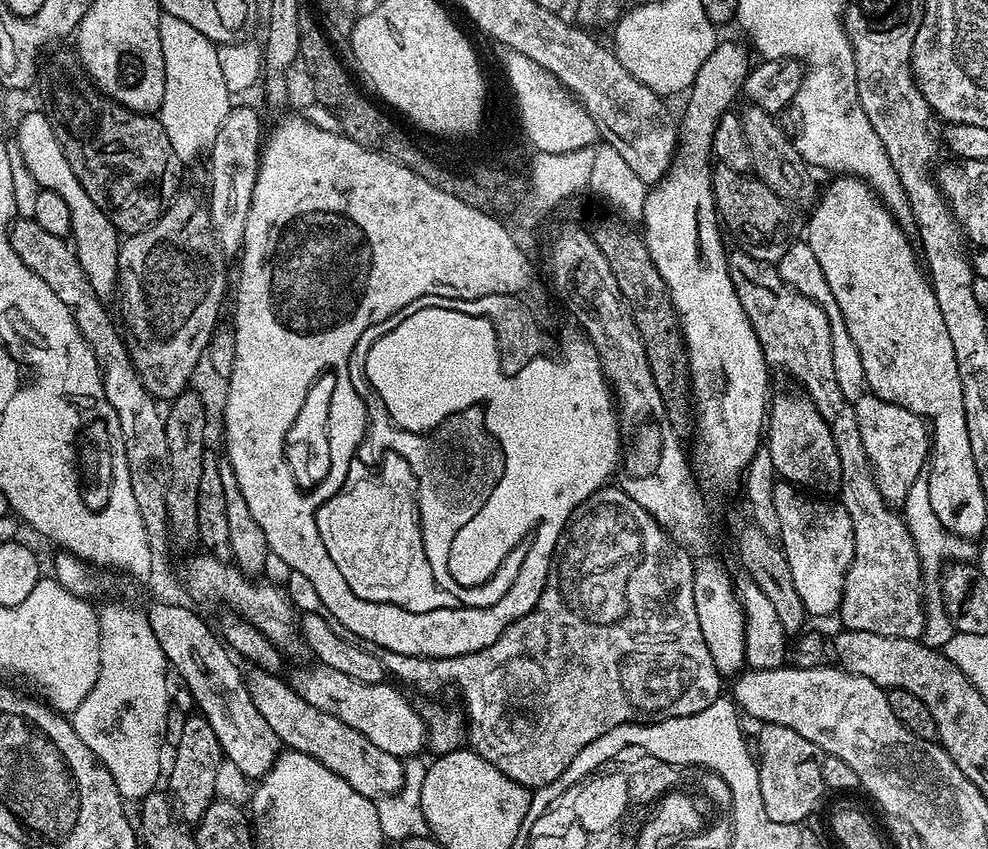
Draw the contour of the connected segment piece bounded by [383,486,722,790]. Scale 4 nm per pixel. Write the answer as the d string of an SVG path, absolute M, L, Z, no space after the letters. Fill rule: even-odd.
M605 486L591 502L585 503L568 521L566 539L562 551L554 564L554 571L549 575L534 610L522 618L518 618L490 646L465 656L447 656L433 658L430 656L403 656L397 652L387 653L383 657L385 669L396 676L401 676L408 683L424 692L438 692L453 684L464 691L463 711L466 713L466 732L470 737L471 747L479 756L486 758L498 770L522 785L523 788L535 790L552 784L563 774L566 766L574 762L574 758L590 742L594 742L602 734L614 730L619 724L640 722L645 718L675 718L677 716L693 716L714 701L721 699L720 683L722 677L716 669L711 657L706 638L699 625L695 606L694 560L691 560L689 549L681 546L669 533L642 508L634 498L630 498L618 486Z

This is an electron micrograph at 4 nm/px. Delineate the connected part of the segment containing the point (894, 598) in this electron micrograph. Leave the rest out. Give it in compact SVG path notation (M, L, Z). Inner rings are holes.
M743 250L735 251L728 252L730 282L734 282L734 294L738 294L738 302L742 302L742 310L746 310L746 318L750 318L754 334L758 334L758 342L762 346L769 369L781 368L801 384L797 385L812 399L818 414L822 414L826 426L830 426L830 434L834 434L834 446L838 446L838 502L844 507L846 514L850 514L850 522L854 522L854 558L846 574L838 619L850 631L870 631L871 634L920 640L924 634L926 619L926 577L920 569L918 550L914 546L914 538L910 538L910 530L903 515L893 505L887 504L878 490L866 446L862 446L862 430L858 430L855 403L848 400L838 386L834 375L834 357L830 350L830 322L819 304L791 288L780 277L780 269L775 263L754 258Z

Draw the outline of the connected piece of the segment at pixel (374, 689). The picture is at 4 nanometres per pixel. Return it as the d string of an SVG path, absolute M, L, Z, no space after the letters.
M317 663L315 667L300 668L290 676L292 689L306 698L310 706L318 706L318 710L326 710L326 714L342 718L346 726L354 726L354 730L366 734L366 738L370 738L374 746L386 750L386 754L407 758L423 753L428 744L428 726L421 709L416 709L398 689L391 688L391 683L367 684L322 663Z

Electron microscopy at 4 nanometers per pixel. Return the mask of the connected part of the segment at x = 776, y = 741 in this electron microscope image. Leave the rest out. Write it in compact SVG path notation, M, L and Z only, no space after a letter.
M764 724L761 729L758 767L766 814L770 814L774 822L803 825L826 794L821 750L810 738L802 738L798 730L790 730L790 726Z

